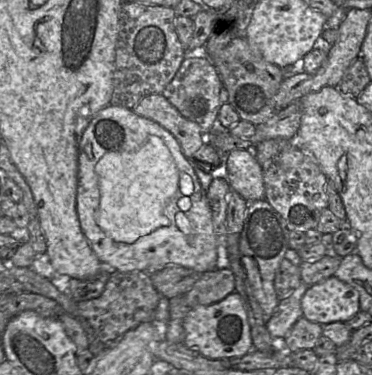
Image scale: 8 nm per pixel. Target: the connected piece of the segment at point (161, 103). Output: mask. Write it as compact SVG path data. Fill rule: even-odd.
M162 93L142 98L132 110L169 131L178 140L187 158L205 143L201 127L183 117Z

